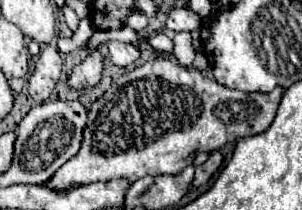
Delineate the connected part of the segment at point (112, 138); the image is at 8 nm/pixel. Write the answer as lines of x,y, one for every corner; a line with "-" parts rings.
155,58
131,72
125,72
117,82
111,84
111,88
105,94
89,110
81,150
53,174
53,178
47,182
49,188
61,190
67,186
115,178
127,178
129,182
135,182
147,174
177,174
193,162
193,156
203,146
207,146
207,152
211,152
225,146
227,142
235,142
237,138
265,132
275,118
277,106
283,96
283,88
275,88
273,92
265,94
247,94
225,88
215,80
203,76
199,70
183,68
167,58

